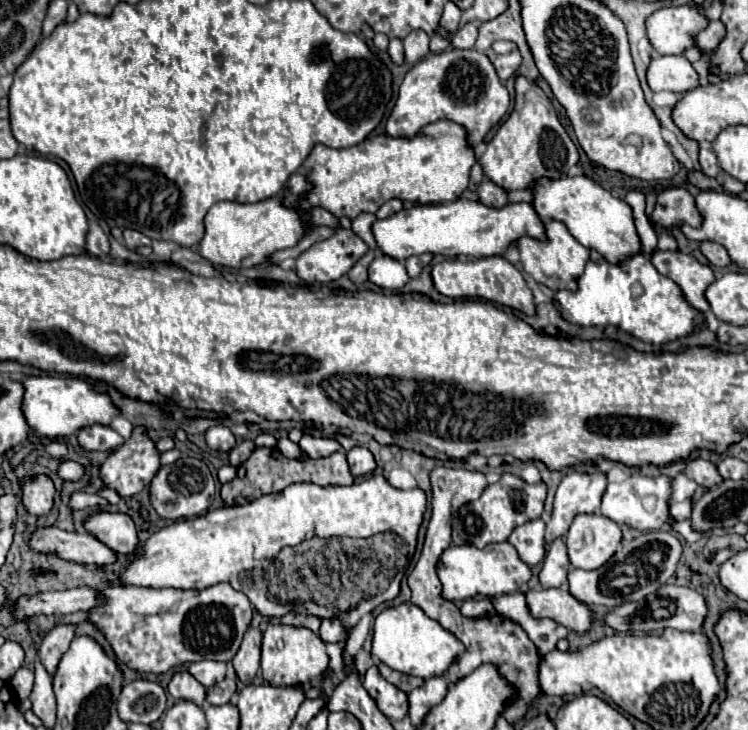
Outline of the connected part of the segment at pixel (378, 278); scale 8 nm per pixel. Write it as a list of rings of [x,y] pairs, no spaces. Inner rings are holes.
[[[378,254],[372,260],[368,268],[368,276],[370,276],[370,282],[374,282],[376,286],[392,292],[400,290],[410,280],[404,264],[396,258],[386,258],[386,254]]]

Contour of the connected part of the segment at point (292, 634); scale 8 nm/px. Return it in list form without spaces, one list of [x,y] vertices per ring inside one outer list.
[[[276,624],[262,638],[262,678],[272,686],[302,686],[318,680],[328,668],[328,654],[322,638],[306,628]]]

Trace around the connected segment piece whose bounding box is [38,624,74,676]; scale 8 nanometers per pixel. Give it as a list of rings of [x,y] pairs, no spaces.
[[[58,624],[44,636],[40,650],[38,650],[38,656],[40,656],[40,662],[42,662],[42,666],[46,666],[46,672],[50,676],[54,676],[58,662],[60,662],[62,654],[68,650],[72,638],[74,638],[72,624]]]

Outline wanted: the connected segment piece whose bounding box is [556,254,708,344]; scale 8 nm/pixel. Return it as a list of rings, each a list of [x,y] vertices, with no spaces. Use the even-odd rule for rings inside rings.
[[[642,254],[632,256],[620,264],[610,264],[606,260],[600,264],[588,262],[584,274],[578,280],[578,290],[556,292],[556,302],[560,304],[562,316],[568,322],[580,326],[612,324],[650,344],[666,344],[708,326],[704,314],[686,302],[680,286],[658,274],[652,262]],[[696,318],[700,318],[700,322]]]

